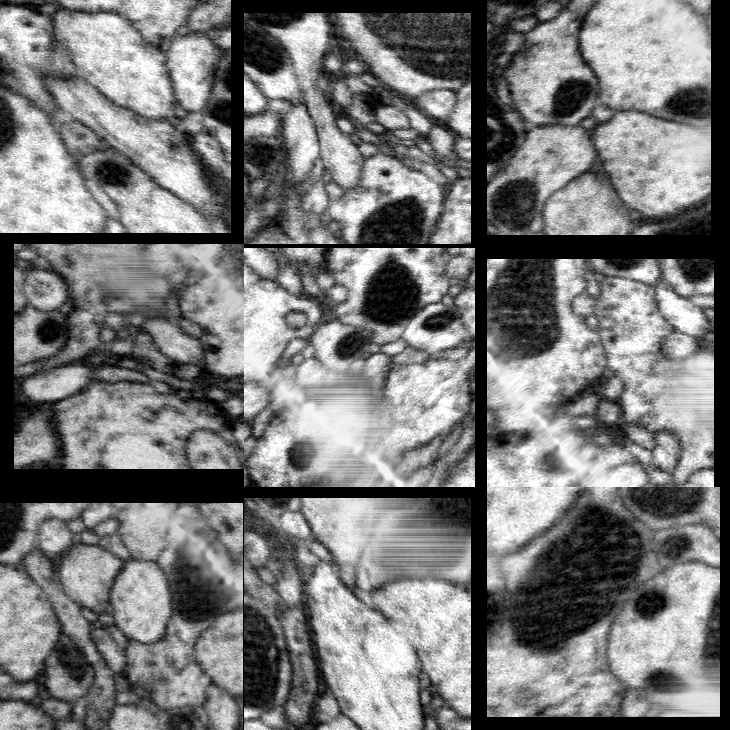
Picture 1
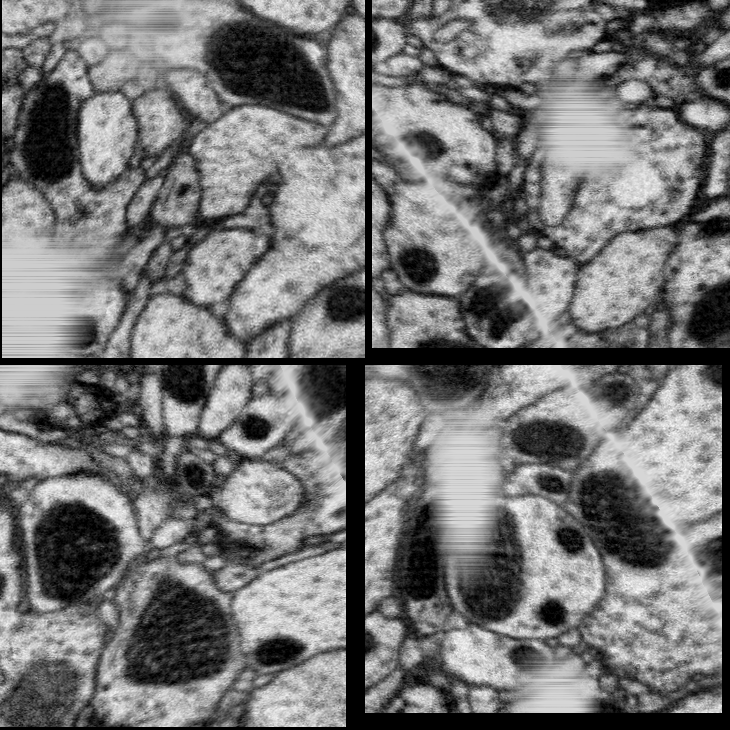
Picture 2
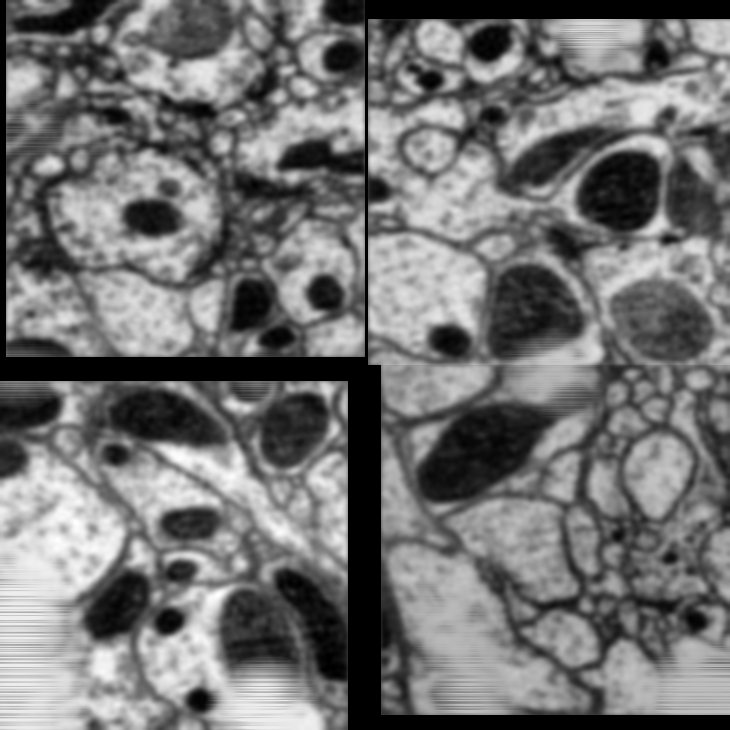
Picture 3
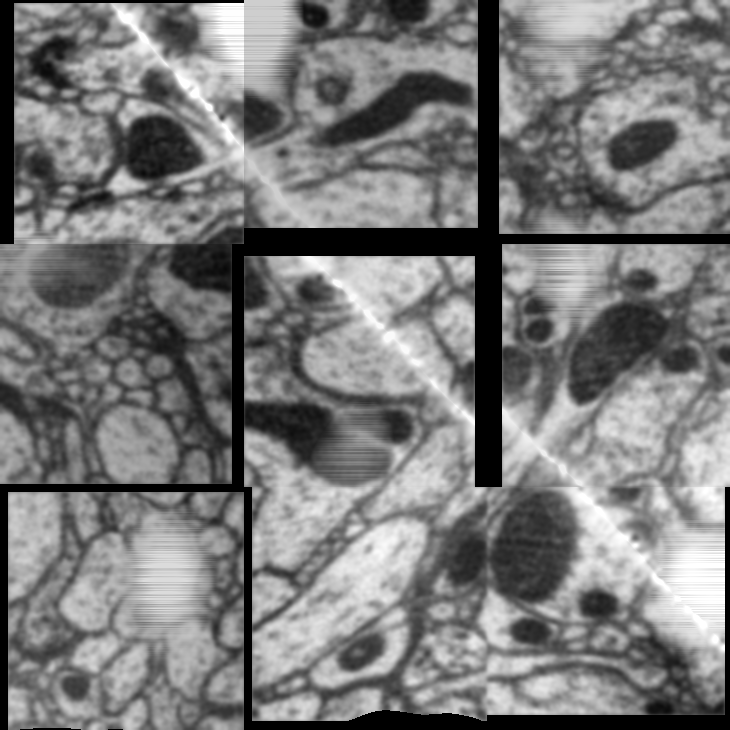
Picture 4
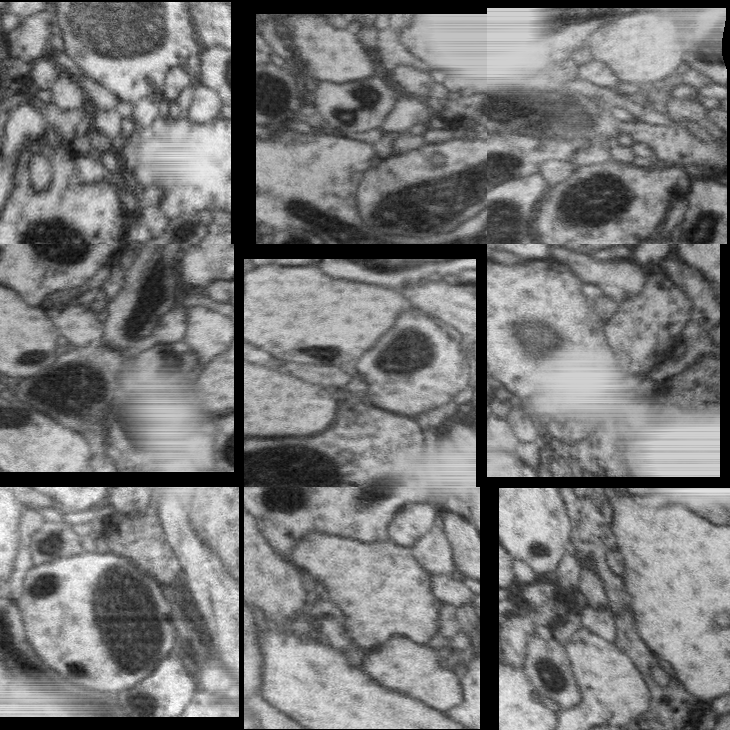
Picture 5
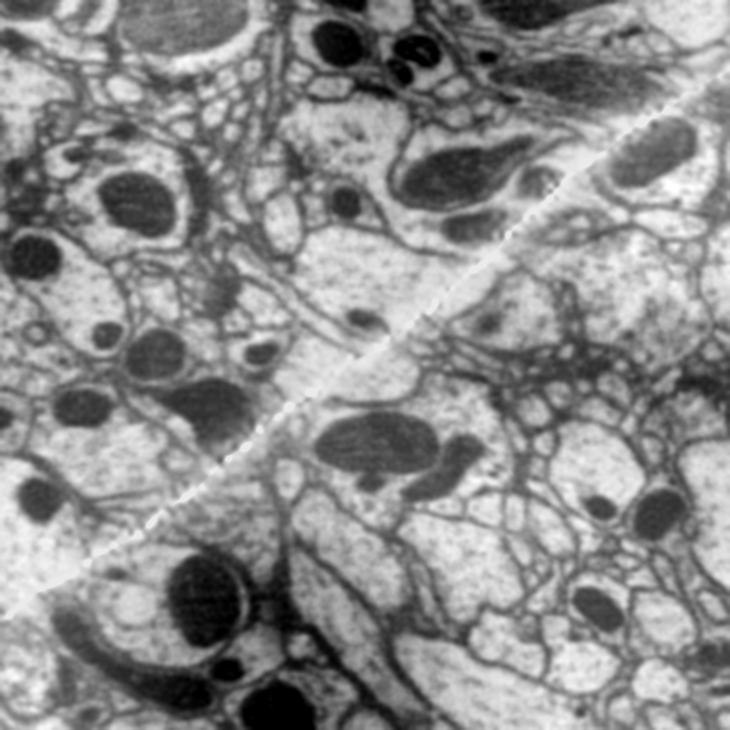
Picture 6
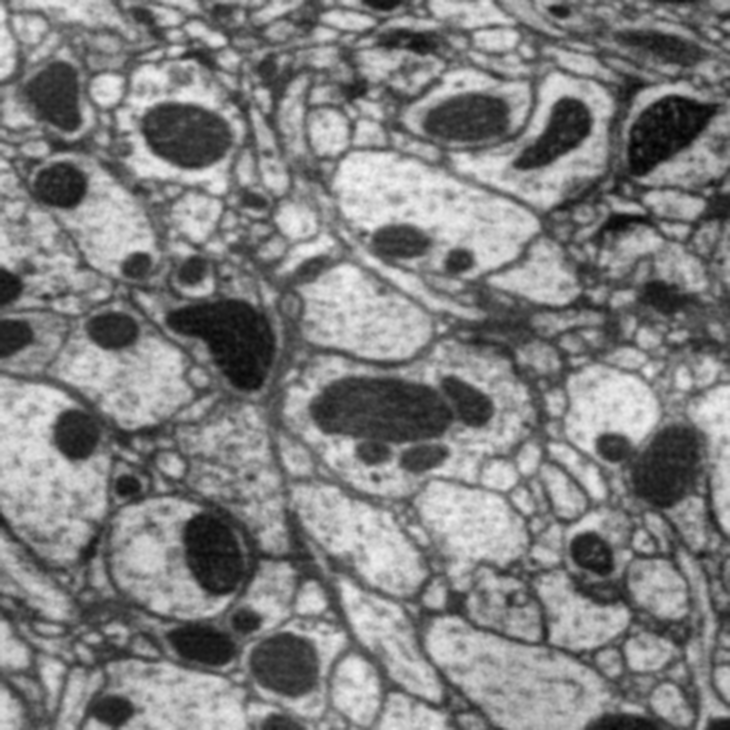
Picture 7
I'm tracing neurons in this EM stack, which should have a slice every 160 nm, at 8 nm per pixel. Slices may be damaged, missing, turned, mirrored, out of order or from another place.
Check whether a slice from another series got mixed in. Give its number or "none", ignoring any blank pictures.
none

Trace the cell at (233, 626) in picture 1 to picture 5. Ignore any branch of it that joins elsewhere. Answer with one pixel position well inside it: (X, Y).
(612, 689)

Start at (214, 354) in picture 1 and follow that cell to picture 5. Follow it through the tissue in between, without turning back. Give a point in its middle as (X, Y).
(121, 17)

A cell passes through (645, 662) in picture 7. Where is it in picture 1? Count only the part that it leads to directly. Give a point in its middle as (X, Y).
(224, 714)

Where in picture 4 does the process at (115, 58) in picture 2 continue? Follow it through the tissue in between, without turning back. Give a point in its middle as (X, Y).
(172, 395)

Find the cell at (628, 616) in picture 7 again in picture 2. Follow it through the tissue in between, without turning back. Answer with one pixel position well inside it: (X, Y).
(167, 342)

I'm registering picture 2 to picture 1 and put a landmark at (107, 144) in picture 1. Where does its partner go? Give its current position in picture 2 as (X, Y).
(619, 374)

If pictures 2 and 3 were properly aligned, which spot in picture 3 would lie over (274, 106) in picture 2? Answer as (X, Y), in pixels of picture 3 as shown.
(479, 498)

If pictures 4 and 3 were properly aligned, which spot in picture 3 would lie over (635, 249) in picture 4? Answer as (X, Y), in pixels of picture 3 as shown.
(173, 303)

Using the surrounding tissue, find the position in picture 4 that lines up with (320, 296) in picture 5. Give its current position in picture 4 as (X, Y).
(339, 201)

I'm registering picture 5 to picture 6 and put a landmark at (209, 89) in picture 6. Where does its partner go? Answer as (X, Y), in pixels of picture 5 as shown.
(141, 99)

